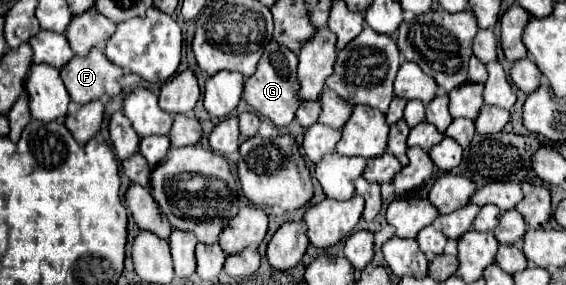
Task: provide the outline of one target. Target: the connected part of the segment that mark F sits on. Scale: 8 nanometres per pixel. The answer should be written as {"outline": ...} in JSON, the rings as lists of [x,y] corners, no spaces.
{"outline":[[[92,48],[88,56],[74,56],[74,60],[60,70],[62,82],[76,104],[116,96],[120,92],[118,78],[122,74],[122,68],[114,66],[100,48]]]}

